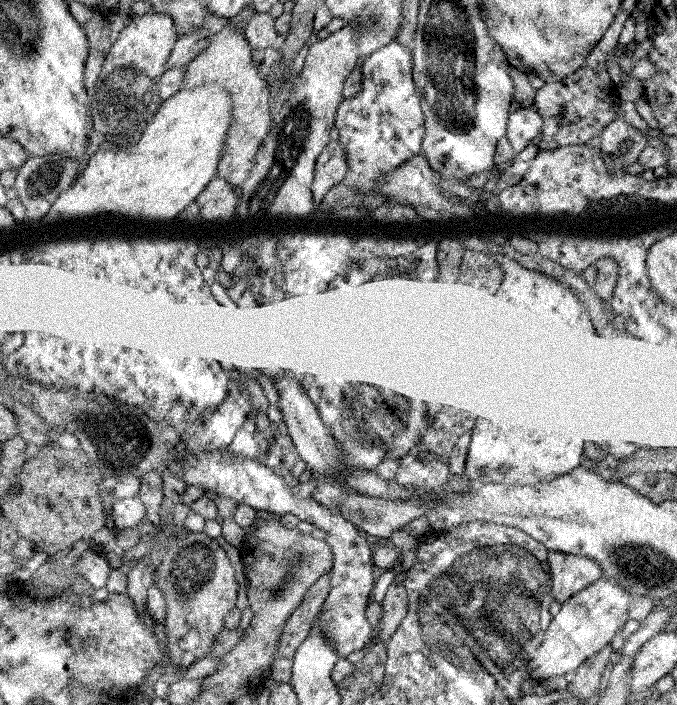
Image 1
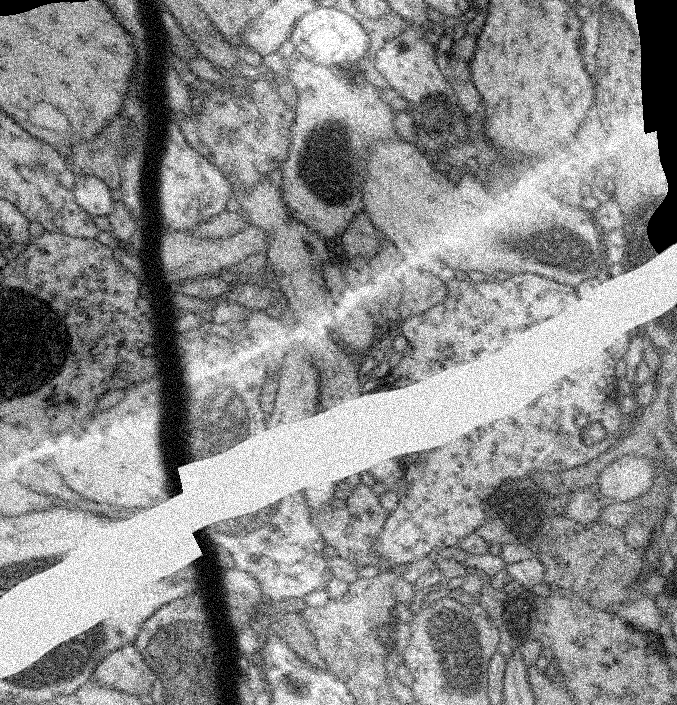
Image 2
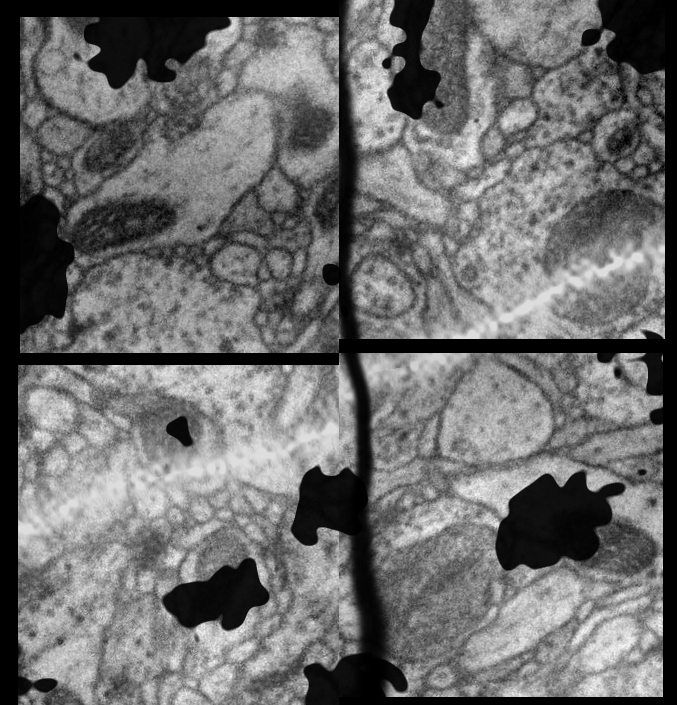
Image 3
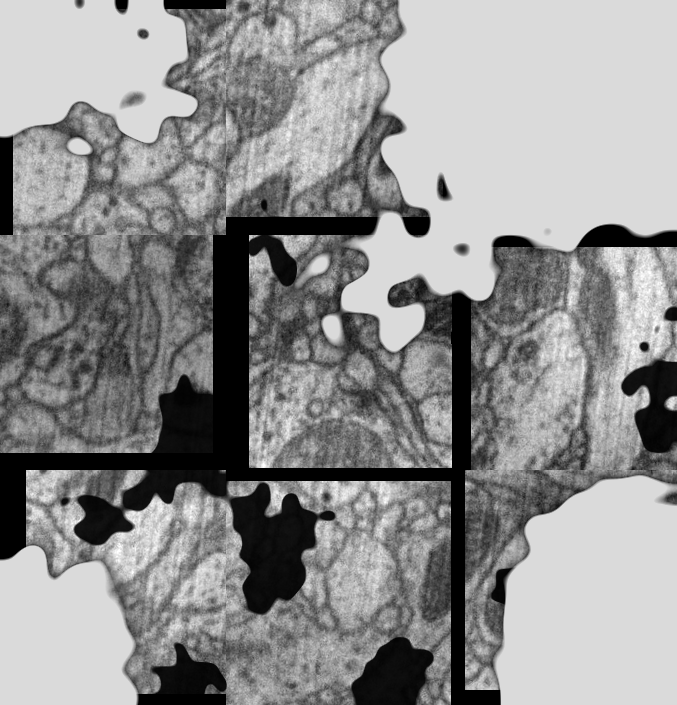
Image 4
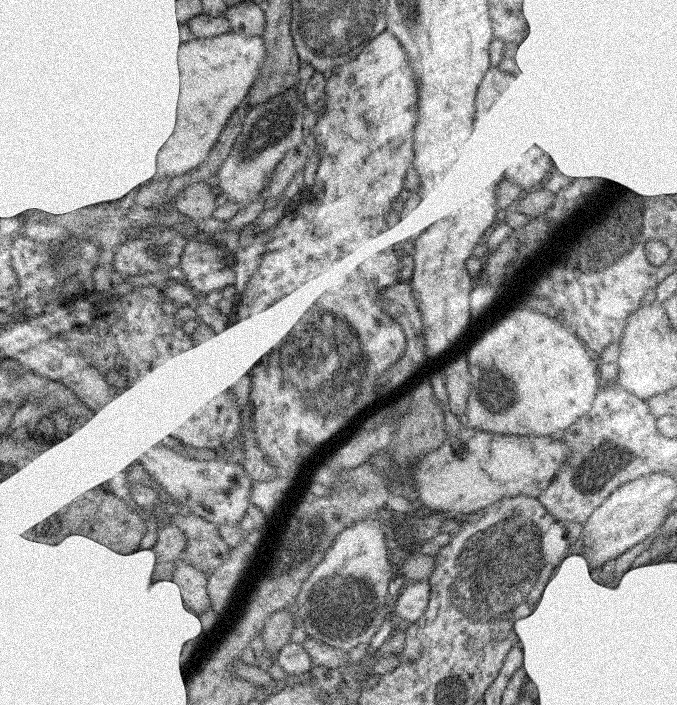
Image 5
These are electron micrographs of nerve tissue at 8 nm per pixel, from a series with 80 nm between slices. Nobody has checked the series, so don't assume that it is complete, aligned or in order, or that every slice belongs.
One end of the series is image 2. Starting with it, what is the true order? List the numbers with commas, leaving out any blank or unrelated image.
2, 3, 1, 4, 5

